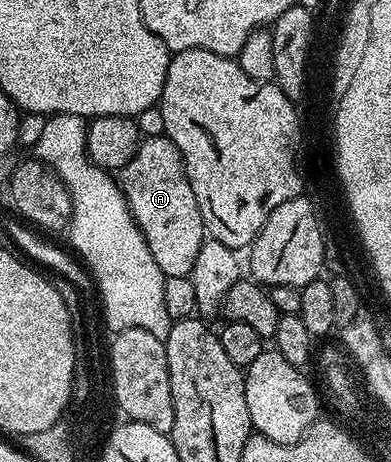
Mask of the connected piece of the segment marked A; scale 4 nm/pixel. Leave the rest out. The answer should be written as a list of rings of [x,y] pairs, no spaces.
[[[165,136],[142,138],[136,156],[132,156],[130,163],[120,172],[120,185],[130,214],[148,244],[148,252],[152,252],[152,260],[160,264],[160,272],[167,278],[190,275],[196,264],[196,252],[200,252],[208,235],[206,225],[202,223],[200,208],[196,204],[196,196],[192,192],[192,184],[186,175],[186,165],[182,162],[174,141]]]

